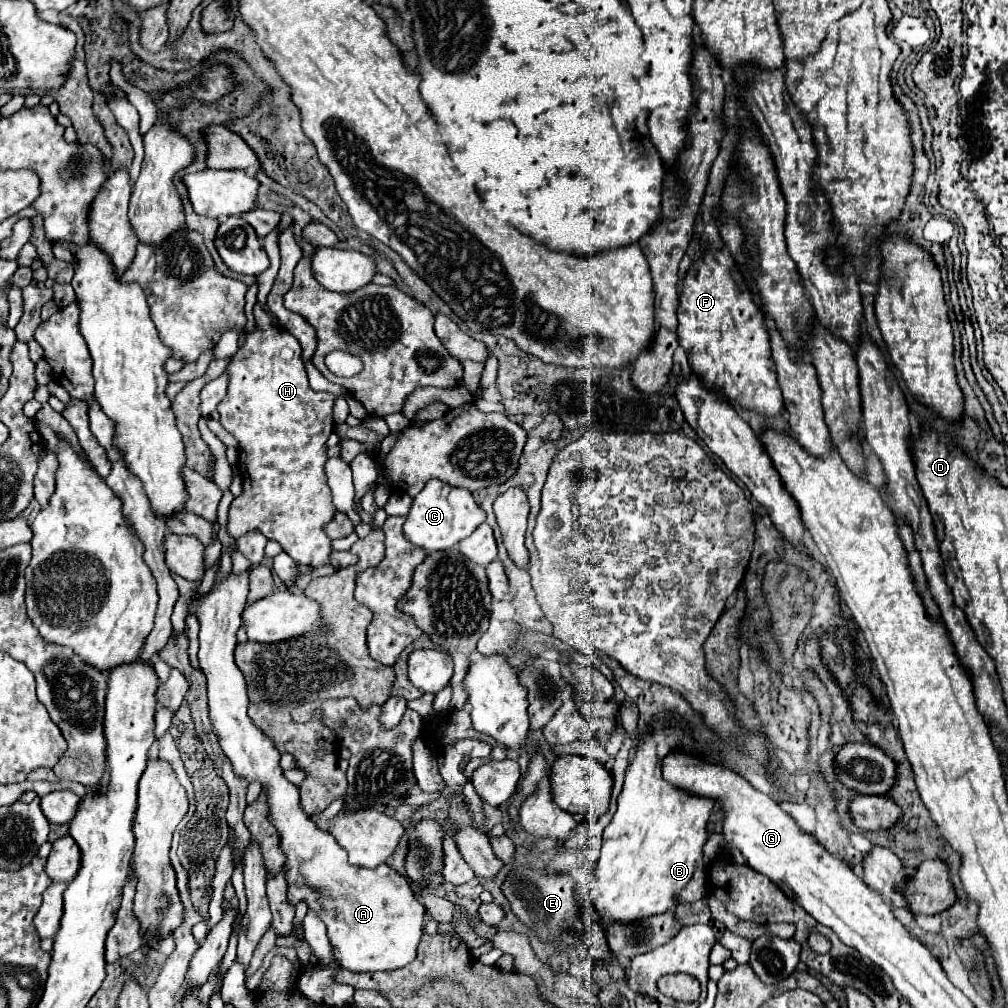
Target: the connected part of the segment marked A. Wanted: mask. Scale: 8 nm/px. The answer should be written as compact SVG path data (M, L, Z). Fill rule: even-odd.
M248 571L240 577L230 575L224 583L212 589L210 595L206 595L202 601L194 599L188 607L190 613L196 613L200 619L200 651L198 651L198 661L200 669L208 679L208 715L214 727L214 733L218 737L218 745L232 763L232 769L236 777L244 779L246 783L258 781L266 793L266 803L268 803L268 819L276 827L278 839L280 839L280 849L286 855L284 861L284 871L286 871L286 881L288 881L288 903L298 905L304 901L308 909L312 909L320 921L326 925L328 931L328 941L336 953L338 965L342 969L348 969L352 973L366 973L366 971L394 971L402 969L404 965L412 963L416 959L416 947L422 937L424 929L424 905L414 897L408 881L404 875L388 867L386 863L366 869L352 865L348 861L348 855L340 845L336 845L334 837L328 835L326 831L318 829L318 825L312 821L312 817L306 815L306 811L300 805L300 793L298 787L292 785L282 769L280 769L280 751L276 745L260 733L260 729L250 721L246 715L248 709L248 691L246 691L246 681L238 665L234 663L234 649L238 645L236 641L236 631L242 623L242 611L246 607L246 595L248 595Z

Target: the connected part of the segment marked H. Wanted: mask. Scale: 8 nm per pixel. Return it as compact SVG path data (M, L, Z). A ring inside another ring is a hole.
M276 229L264 239L264 249L270 265L257 279L256 325L246 333L244 345L224 371L228 373L228 391L218 403L220 423L238 439L238 461L244 479L244 491L230 507L228 533L238 539L246 531L258 529L268 539L278 541L296 563L320 567L328 563L332 551L324 525L336 511L324 471L328 461L326 441L334 431L334 395L310 389L298 339L280 329L276 317L261 307L280 267Z

